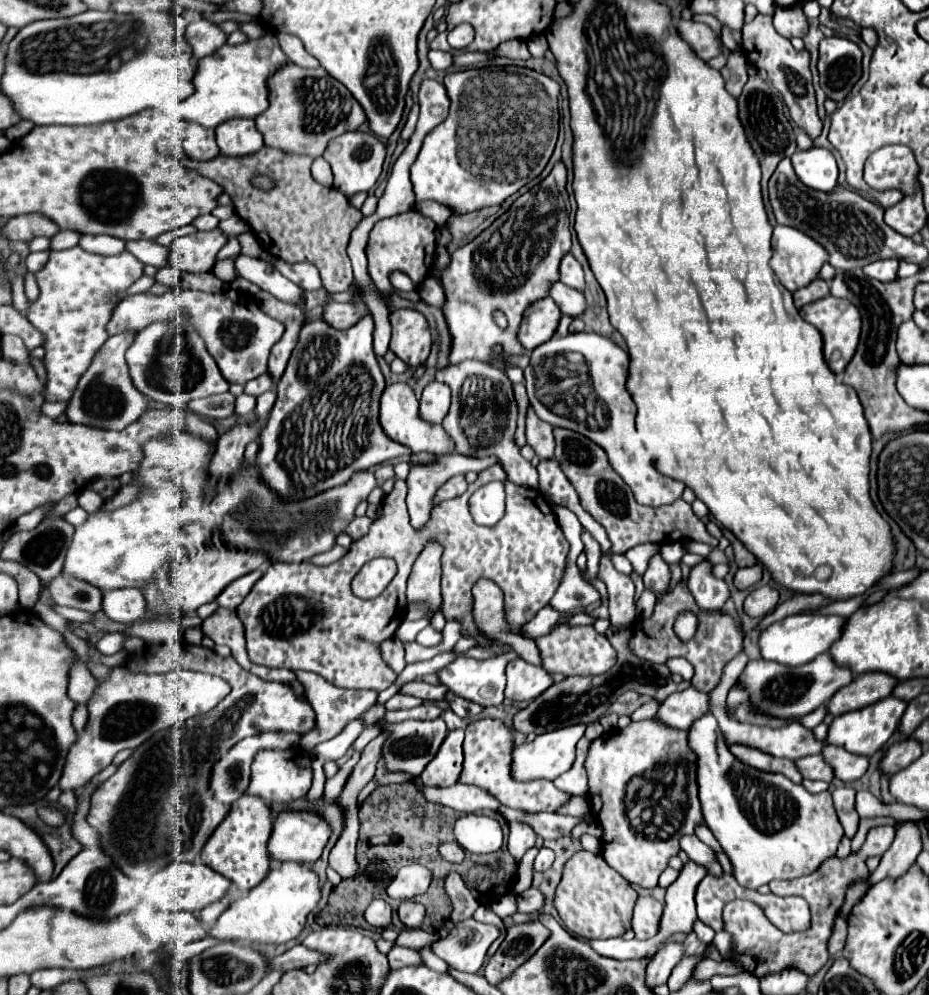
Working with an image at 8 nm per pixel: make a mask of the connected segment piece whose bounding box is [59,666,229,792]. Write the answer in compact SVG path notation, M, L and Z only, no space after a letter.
M125 666L113 668L111 676L99 684L95 698L89 702L87 728L69 750L59 788L65 792L85 786L95 774L113 762L119 750L139 748L155 732L209 712L227 694L229 684L211 674L189 670L175 670L167 674L131 674Z

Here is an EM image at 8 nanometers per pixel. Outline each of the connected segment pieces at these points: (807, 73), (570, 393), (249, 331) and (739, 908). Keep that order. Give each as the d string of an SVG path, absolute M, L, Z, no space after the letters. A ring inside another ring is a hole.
M757 14L757 18L753 22L743 26L743 48L753 66L767 70L769 80L785 98L785 104L791 112L793 122L799 128L803 128L809 134L809 138L817 138L823 130L823 122L817 116L813 78L811 78L811 70L809 70L809 60L811 60L809 52L795 50L787 38L777 34L777 30L773 28L771 16L765 16L765 14Z
M595 332L553 336L531 350L531 364L525 368L525 386L531 408L551 426L575 430L597 442L609 456L615 472L625 478L635 500L649 506L671 504L681 498L685 484L655 470L653 456L637 442L635 402L627 392L629 354L609 338Z
M175 290L163 296L149 296L149 294L135 294L123 298L107 324L109 334L119 334L123 330L143 330L147 324L165 320L175 322L177 314L185 312L191 316L191 322L197 326L197 332L207 344L207 350L215 358L223 378L229 384L247 384L249 380L267 372L267 360L271 354L271 346L283 336L283 324L271 316L265 316L259 310L255 296L227 290L219 294L195 292L195 290Z
M893 826L871 828L859 854L849 854L845 860L833 856L833 858L825 860L809 876L801 876L795 880L775 880L769 884L771 892L777 896L801 896L807 900L807 904L811 906L811 918L813 918L809 930L795 932L795 934L783 934L781 930L775 930L775 926L769 920L765 920L763 912L753 902L749 902L749 900L729 902L723 910L723 920L725 920L725 930L731 932L733 940L735 940L735 946L731 950L731 958L737 960L749 974L753 974L757 978L763 978L763 976L773 974L773 972L781 972L781 970L791 968L791 966L799 966L807 976L813 976L829 960L827 942L829 942L829 936L833 930L835 916L837 916L839 908L843 906L847 888L853 882L857 882L869 874L869 870L865 866L865 858L881 856L891 846L893 838L895 838ZM747 954L755 954L755 958L743 958Z

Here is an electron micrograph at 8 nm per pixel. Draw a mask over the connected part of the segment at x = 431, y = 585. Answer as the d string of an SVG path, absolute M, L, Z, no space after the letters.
M430 542L416 560L415 573L409 576L406 597L409 602L427 602L431 614L437 612L441 604L441 556L443 547Z

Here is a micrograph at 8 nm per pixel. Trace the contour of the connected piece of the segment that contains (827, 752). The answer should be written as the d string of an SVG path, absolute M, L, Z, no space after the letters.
M827 746L823 750L823 756L825 756L825 762L833 766L835 778L839 778L843 782L859 780L869 768L869 758L867 756L851 754L851 752L843 750L841 746Z

